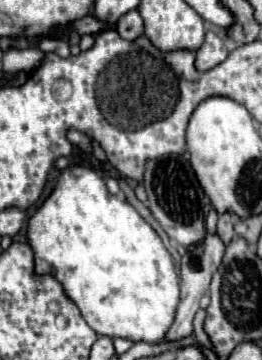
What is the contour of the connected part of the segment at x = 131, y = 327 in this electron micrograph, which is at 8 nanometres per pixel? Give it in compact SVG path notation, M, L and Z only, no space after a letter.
M65 168L51 196L27 222L27 242L33 248L35 274L53 276L99 336L157 342L173 324L179 302L179 282L171 254L165 250L157 232L125 198L109 194L107 186L101 186L101 196L91 196L87 190L89 186L77 186L79 176L81 168Z

